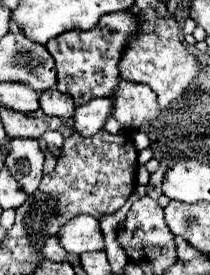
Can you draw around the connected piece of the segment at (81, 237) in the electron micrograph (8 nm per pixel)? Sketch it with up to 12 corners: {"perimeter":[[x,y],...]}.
{"perimeter":[[69,220],[57,238],[67,252],[105,250],[99,220]]}

